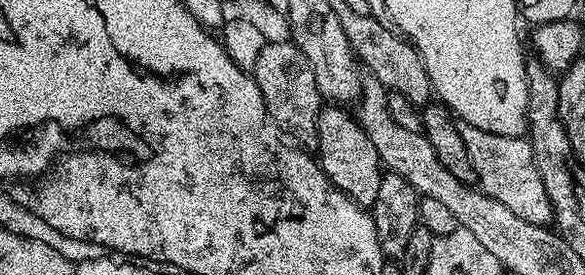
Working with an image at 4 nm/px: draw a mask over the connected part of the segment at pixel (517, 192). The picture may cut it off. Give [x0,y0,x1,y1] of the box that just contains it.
[458,121,554,226]

